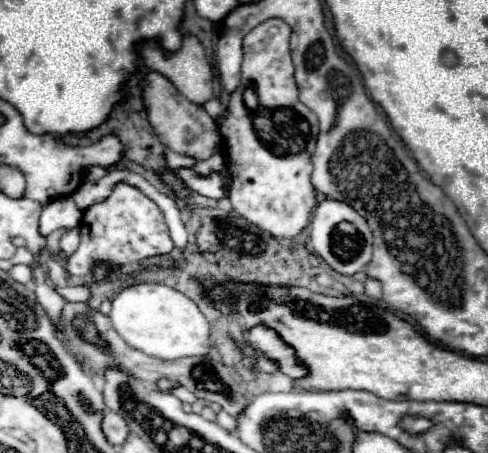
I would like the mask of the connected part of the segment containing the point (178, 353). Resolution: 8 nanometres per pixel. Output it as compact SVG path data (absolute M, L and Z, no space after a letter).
M134 284L124 288L114 300L108 313L114 330L132 348L160 360L176 360L208 354L210 324L198 306L182 292L164 284Z

